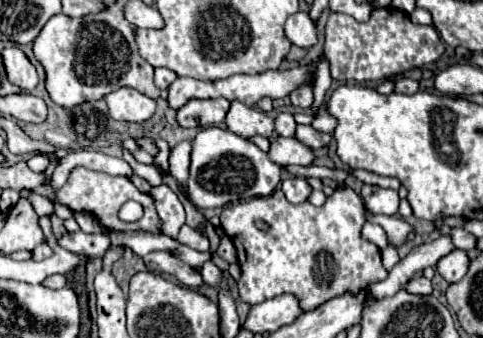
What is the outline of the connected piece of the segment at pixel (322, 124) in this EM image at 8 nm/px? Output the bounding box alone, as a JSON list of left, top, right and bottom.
[311,113,337,135]

